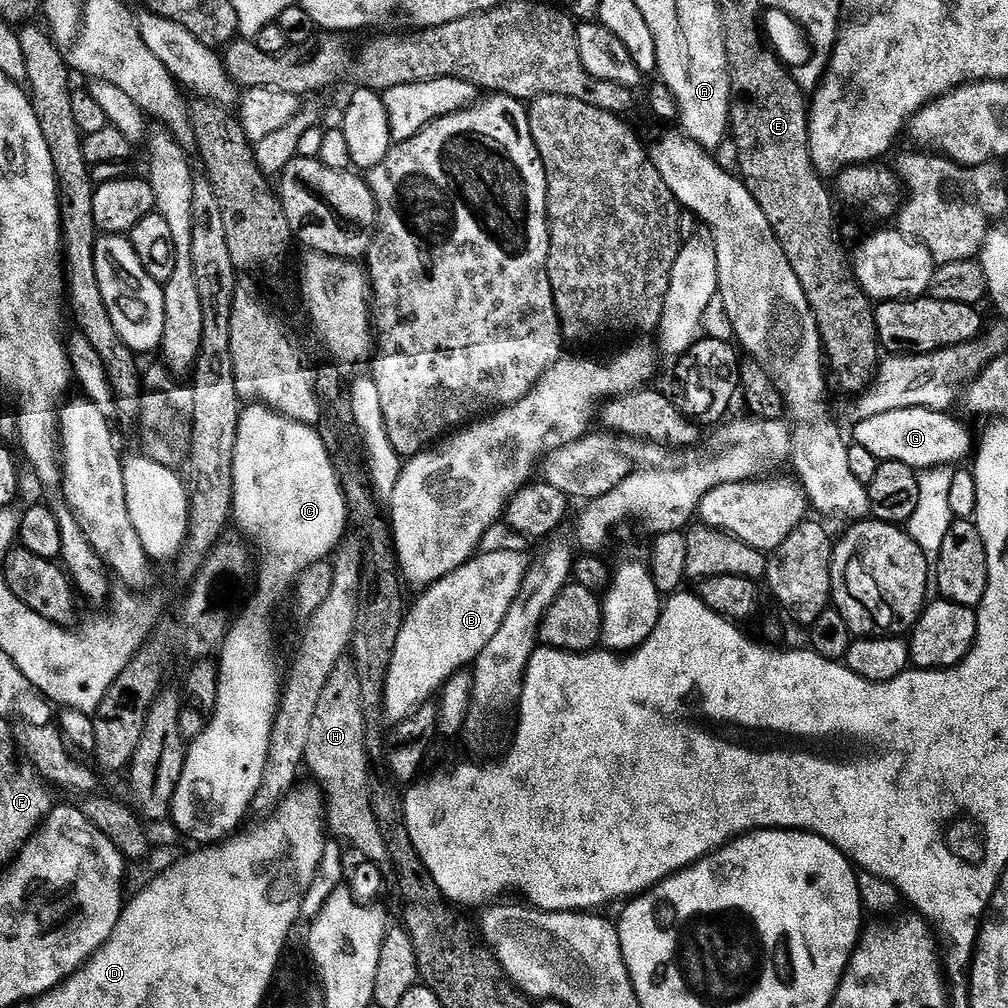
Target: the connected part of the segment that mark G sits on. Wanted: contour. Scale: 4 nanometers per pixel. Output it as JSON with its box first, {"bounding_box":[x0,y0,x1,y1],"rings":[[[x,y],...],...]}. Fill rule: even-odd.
{"bounding_box":[851,408,974,470],"rings":[[[912,408],[891,410],[886,414],[877,414],[874,417],[866,417],[857,419],[856,429],[853,430],[851,439],[858,446],[865,447],[866,450],[874,456],[879,462],[893,460],[894,462],[905,463],[906,466],[921,470],[925,468],[943,468],[956,464],[959,460],[964,460],[973,455],[974,452],[974,436],[972,440],[972,432],[960,420],[948,416],[947,411],[936,412],[932,408]]]}

